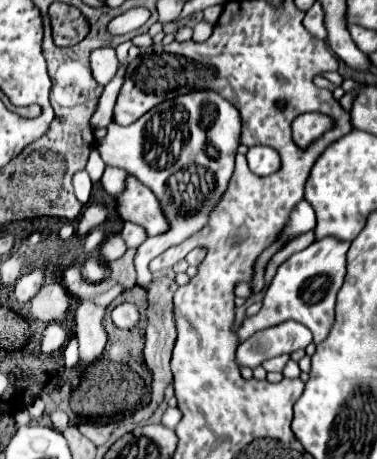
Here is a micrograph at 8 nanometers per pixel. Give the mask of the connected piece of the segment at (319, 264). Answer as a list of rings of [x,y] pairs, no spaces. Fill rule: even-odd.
[[[323,238],[323,240],[315,240],[309,248],[293,254],[287,262],[283,262],[271,286],[267,288],[263,308],[259,310],[259,314],[253,318],[245,318],[241,328],[237,330],[239,344],[259,330],[283,324],[287,320],[305,324],[313,332],[313,342],[321,344],[335,322],[335,296],[345,278],[347,250],[349,250],[349,242],[337,238]]]

